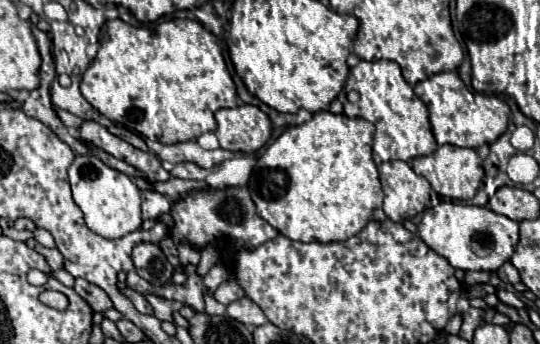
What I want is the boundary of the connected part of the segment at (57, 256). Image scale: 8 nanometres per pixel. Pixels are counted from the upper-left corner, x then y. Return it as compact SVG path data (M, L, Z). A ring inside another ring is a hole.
M29 238L29 240L27 240L27 244L29 244L31 248L35 248L35 250L37 250L45 260L47 260L47 264L51 266L51 270L53 270L53 272L63 268L63 254L61 254L57 248L53 248L53 250L43 248L43 246L41 246L41 244L37 244L33 238Z

